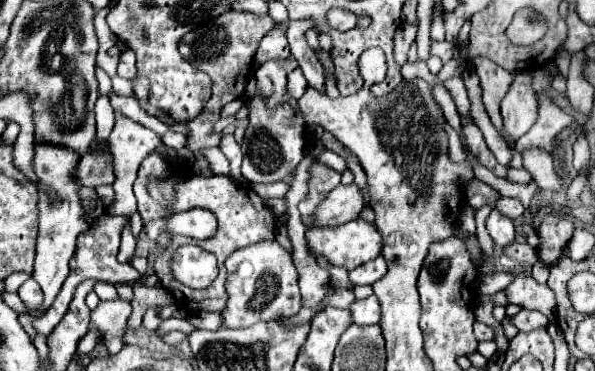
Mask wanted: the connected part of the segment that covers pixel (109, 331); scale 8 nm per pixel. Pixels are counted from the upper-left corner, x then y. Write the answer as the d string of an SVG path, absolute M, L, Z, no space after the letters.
M123 299L101 301L95 311L91 311L91 323L103 331L103 341L109 353L122 349L122 337L131 315L131 305Z

